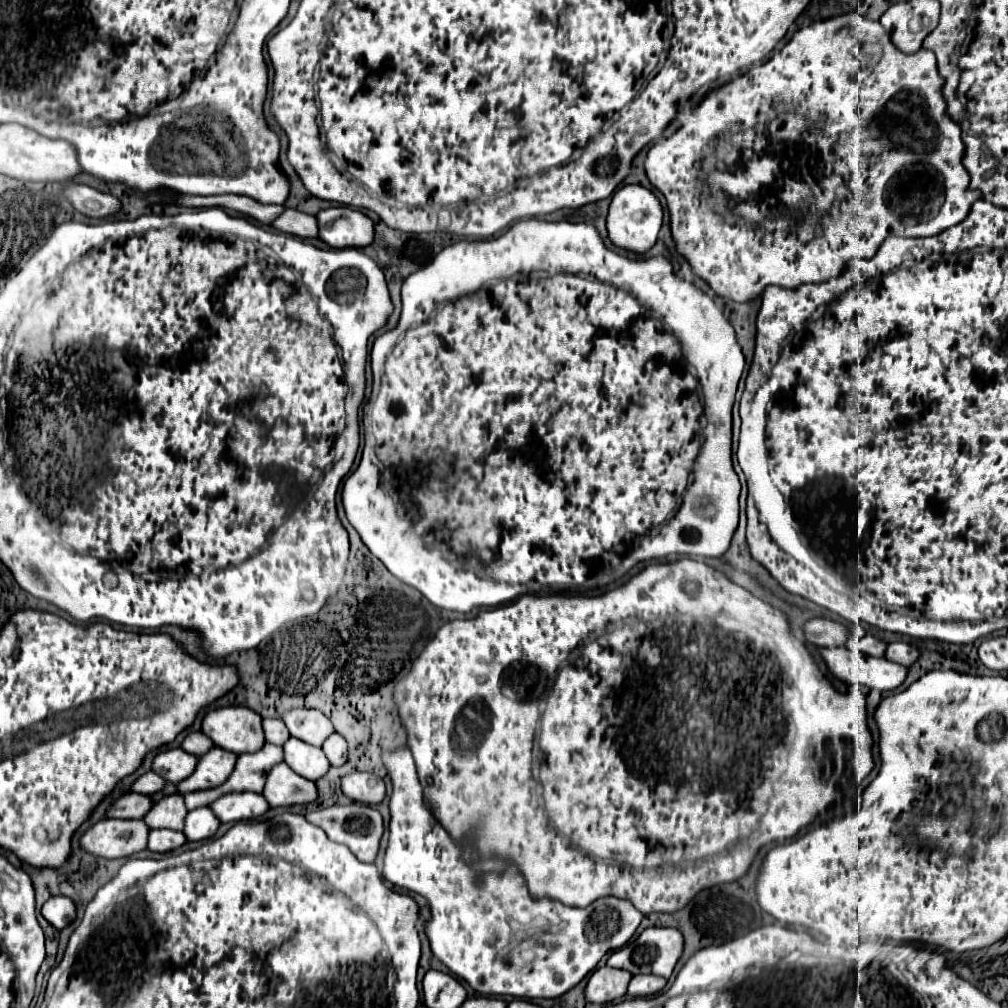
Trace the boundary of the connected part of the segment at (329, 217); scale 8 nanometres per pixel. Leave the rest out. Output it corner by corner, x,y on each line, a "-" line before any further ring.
334,207
316,215
320,239
330,247
368,247
374,241
374,223
350,207

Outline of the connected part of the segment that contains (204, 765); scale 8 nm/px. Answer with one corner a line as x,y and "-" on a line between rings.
220,747
210,749
206,755
202,755
198,759
196,771
188,779
178,783
178,791
182,795
186,795
192,791
218,787
220,783
224,783
228,779
230,771
234,771
236,759
238,759
238,755
230,753
226,749
220,749

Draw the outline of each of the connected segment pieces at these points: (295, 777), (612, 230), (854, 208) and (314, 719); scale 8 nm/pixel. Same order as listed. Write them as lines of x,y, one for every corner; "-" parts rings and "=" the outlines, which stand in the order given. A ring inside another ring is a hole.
280,763
268,773
262,795
270,807
292,807
314,803
318,799
318,787
314,781
294,773
286,763
=
626,185
622,189
618,189
612,197
610,209
608,209
608,217
606,217
606,229
608,229
608,237
612,241
612,245
644,255
646,251
650,251
658,239
658,231
662,227
662,207
660,201
646,189
640,185
=
852,11
852,13
848,13
848,15
840,15
840,17
832,17
832,19
824,19
824,21
816,21
816,23
812,23
812,25
808,25
808,27
804,27
804,29
800,29
797,31
792,38
790,38
785,45
779,48
779,51
774,49
770,52
770,54
763,60
762,63
756,64
749,69
739,71
732,77
724,77
724,79
717,79
716,83
712,83
707,90
702,93
696,93
693,96
696,96
697,104
692,107
685,107
684,109
684,120
682,122
682,126
674,132
670,136
664,136
660,138
660,141
656,143
656,145
652,145
650,147
650,151
646,153
646,159
644,159
644,169
646,169
646,177
648,177
648,181
666,197
666,205
668,205
668,211
670,211
670,231
672,231
672,239
674,239
674,243
676,243
676,251
690,263
690,267
692,267
692,271
694,271
694,275
696,277
700,277
700,279
704,279
708,285
710,285
710,289
718,295
718,297
724,297
724,299
730,299
730,301
736,301
736,303
748,303
748,301
752,301
752,299
756,299
756,297
760,297
762,293
764,293
764,289
768,287
768,285
778,285
778,287
784,287
784,289
796,289
796,287
800,287
802,283
814,283
814,281
828,281
828,279
832,279
832,277
836,277
836,275
840,275
846,267
848,267
848,261
852,261
852,259
872,259
872,255
878,251
878,247
882,245
882,241
886,239
886,237
890,237
890,235
898,235
898,237
934,237
934,235
938,235
938,233
942,233
942,231
946,231
948,227
952,227
952,225
956,225
956,223
962,223
964,219
966,219
966,215
968,215
968,211
970,211
970,207
972,207
972,203
974,201
978,201
978,199
982,199
982,193
980,191
972,191
970,189
970,175
968,175
968,171
964,169
964,165
962,165
962,157
964,157
964,141
962,141
962,129
960,129
960,125
958,123
954,123
950,117
948,117
948,113
946,113
946,101
944,101
944,95
942,95
942,85
944,85
944,79
940,77
940,73
938,73
938,65
936,65
936,57
934,57
934,53
932,51
928,51
928,49
920,49
918,53
912,53
912,55
906,55
906,53
902,53
902,51
898,51
898,47
892,43
892,39
890,39
890,35
888,35
888,31
878,23
878,21
870,21
870,19
866,19
866,17
862,17
860,13
856,13
856,11
-
700,137
718,137
718,143
716,143
716,147
714,147
714,151
712,151
712,155
714,155
714,163
710,163
710,165
704,165
702,167
702,175
700,175
-
756,137
760,139
766,139
766,141
762,141
762,147
754,147
754,141
756,141
-
744,149
752,149
752,153
756,153
758,157
762,157
762,155
768,155
770,159
774,159
774,163
772,165
752,165
752,161
750,159
746,159
744,155
742,155
742,151
-
698,179
704,179
708,185
710,185
710,189
718,189
718,191
724,191
724,193
728,193
732,199
740,199
742,203
740,203
740,215
744,217
744,221
746,223
740,223
740,225
734,225
734,227
730,227
730,225
726,225
726,221
724,221
724,217
720,217
718,213
714,213
710,207
706,207
702,201
698,201
698,197
696,197
696,185
700,183
-
788,215
794,215
796,217
796,223
798,225
790,225
788,223
-
810,221
820,221
822,223
822,229
824,229
824,235
822,237
814,237
814,225
808,225
=
292,709
284,713
282,721
286,723
292,737
314,747
322,747
322,743
334,733
332,721
318,709

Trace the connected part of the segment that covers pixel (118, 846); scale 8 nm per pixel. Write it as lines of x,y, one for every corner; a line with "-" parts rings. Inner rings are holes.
104,819
84,833
82,847
100,857
130,857
148,847
148,825
142,819

